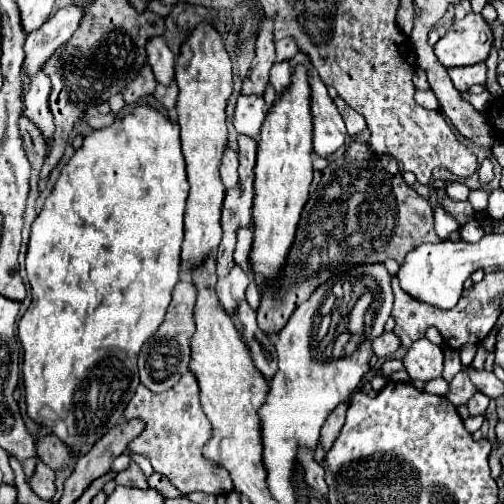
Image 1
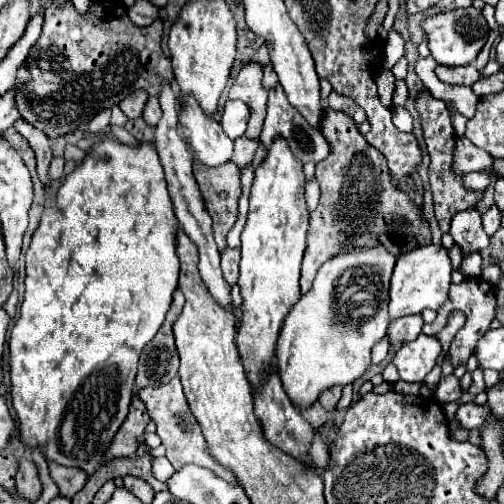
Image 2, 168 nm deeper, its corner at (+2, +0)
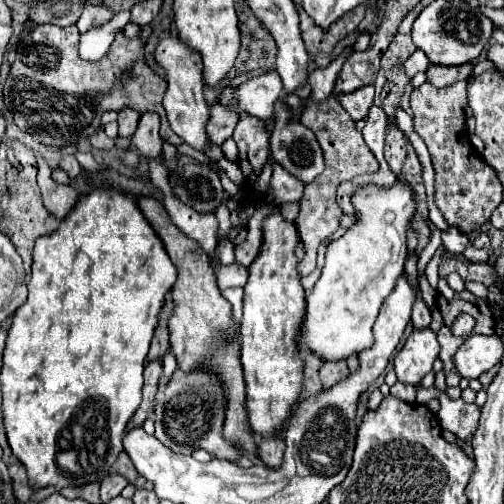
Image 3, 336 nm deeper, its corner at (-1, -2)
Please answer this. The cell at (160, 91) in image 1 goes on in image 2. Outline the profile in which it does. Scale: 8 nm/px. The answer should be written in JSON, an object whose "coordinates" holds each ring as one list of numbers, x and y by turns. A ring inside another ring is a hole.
{"coordinates":[[150,97,146,107,144,107,144,119,148,125,156,125,162,117,162,109,160,109,160,103,158,103,158,97]]}

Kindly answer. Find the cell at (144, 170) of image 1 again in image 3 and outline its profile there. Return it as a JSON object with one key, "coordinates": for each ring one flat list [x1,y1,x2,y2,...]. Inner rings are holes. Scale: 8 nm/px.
{"coordinates":[[109,185,91,189,89,195,79,199,75,209,63,219,63,223,59,225,55,233,45,235,35,241,33,267,31,267,31,279,29,279,29,297,25,305,21,305,11,317,11,327,7,331,5,353,3,353,3,369,1,369,1,393,3,393,1,413,3,413,7,441,13,455,27,469,29,485,33,487,33,491,43,489,43,487,55,487,57,491,65,487,81,487,93,481,101,481,109,473,117,455,123,451,121,439,125,435,127,421,131,419,131,415,141,403,145,357,147,357,149,343,157,325,159,309,165,301,165,293,171,289,175,279,177,279,177,269,171,263,169,255,165,253,163,243,159,241,157,233,151,229,151,225,139,211,137,203,131,197,119,193,119,189,113,189]]}

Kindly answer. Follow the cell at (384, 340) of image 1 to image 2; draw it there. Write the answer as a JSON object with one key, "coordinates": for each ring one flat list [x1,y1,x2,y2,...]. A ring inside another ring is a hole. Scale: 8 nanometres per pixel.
{"coordinates":[[410,315,410,317,400,317,390,321,388,325,388,339,390,343,406,343,412,341,420,335,422,331,422,317,420,315]]}

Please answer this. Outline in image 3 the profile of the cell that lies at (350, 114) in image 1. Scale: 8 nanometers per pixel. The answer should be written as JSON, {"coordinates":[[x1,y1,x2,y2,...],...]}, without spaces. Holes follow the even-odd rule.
{"coordinates":[[373,85,361,87,361,89,347,93,347,95,341,95,341,105,355,121,365,119,369,113,369,107,373,105]]}

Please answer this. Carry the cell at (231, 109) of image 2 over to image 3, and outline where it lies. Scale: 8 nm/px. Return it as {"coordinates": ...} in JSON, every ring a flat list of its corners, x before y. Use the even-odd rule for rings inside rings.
{"coordinates":[[219,103,213,105,209,111,209,125,207,125,209,141,215,145,221,145,225,139,229,139,233,135,237,121,239,119,231,111,227,111,225,107,221,107]]}

